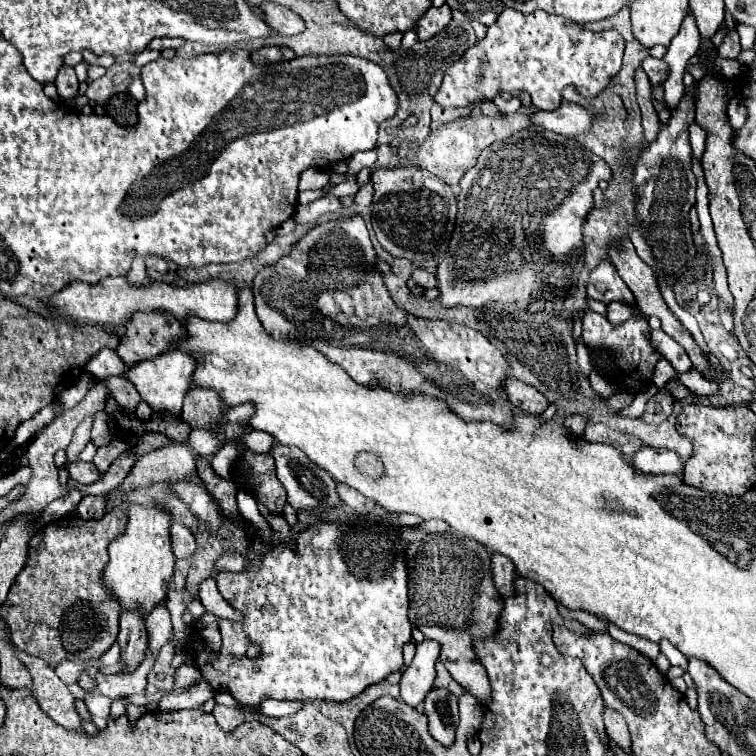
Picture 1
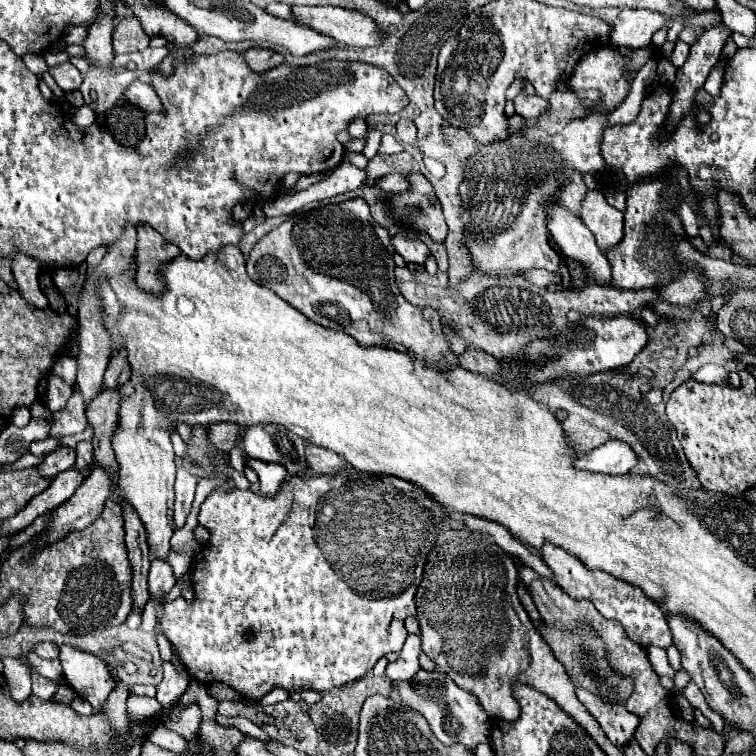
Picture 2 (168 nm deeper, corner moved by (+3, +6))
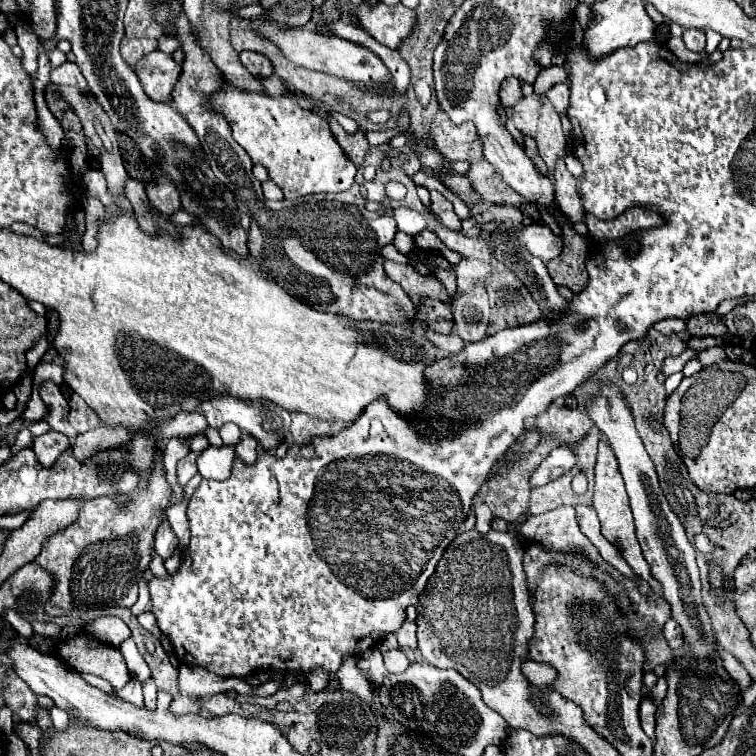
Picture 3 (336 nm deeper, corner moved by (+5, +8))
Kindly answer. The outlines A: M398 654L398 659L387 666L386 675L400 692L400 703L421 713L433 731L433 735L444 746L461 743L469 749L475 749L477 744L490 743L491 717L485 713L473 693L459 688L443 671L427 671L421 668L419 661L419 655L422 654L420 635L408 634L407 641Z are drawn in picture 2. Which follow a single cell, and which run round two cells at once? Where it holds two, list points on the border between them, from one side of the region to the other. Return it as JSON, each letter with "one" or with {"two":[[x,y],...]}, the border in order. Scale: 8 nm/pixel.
{"A":{"two":[[422,669],[411,680],[403,680],[395,684]]}}

